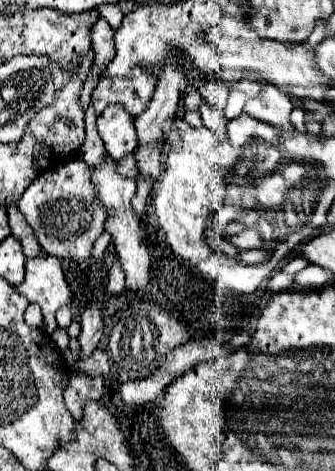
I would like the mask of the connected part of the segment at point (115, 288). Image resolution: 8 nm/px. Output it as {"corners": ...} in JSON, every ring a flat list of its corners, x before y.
{"corners":[[115,256,111,270,109,270,109,284,107,284,111,294,119,294,125,288,125,272,121,268,121,260]]}

